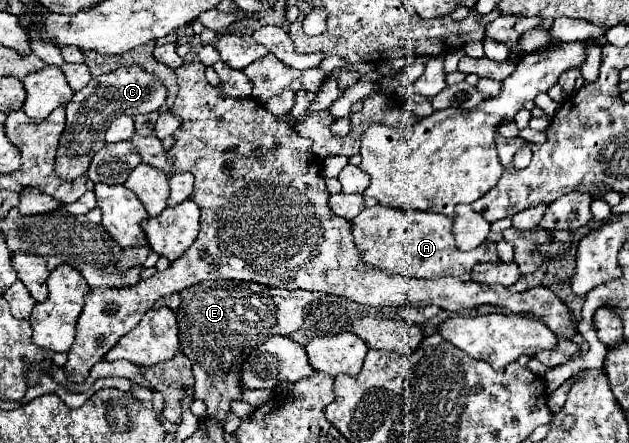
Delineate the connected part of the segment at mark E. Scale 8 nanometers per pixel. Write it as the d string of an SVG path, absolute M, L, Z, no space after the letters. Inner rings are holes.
M237 280L201 282L181 292L181 306L177 310L179 344L181 352L185 352L193 364L195 399L206 404L209 418L226 422L231 402L243 400L241 364L245 356L275 334L289 336L297 332L301 322L305 322L309 306L317 298L317 294L305 290L289 292Z

